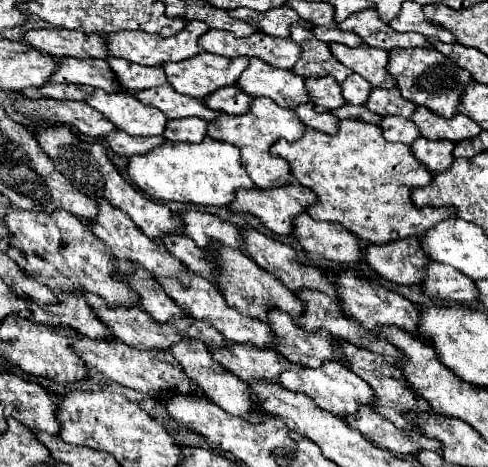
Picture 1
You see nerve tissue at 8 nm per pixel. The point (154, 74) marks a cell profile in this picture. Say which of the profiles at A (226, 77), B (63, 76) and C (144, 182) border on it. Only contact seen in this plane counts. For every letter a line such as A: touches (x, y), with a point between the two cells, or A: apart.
A: touches (165, 74)
B: touches (115, 75)
C: apart

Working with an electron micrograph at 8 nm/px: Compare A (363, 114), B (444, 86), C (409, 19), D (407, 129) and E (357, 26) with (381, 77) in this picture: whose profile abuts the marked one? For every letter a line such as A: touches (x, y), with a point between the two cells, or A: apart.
A: apart
B: touches (389, 71)
C: apart
D: apart
E: touches (376, 47)

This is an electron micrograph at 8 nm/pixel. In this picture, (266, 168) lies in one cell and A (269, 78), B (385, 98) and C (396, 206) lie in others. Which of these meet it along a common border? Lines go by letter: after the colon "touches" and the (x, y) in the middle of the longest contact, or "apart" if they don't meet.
A: touches (274, 101)
B: apart
C: touches (283, 157)

